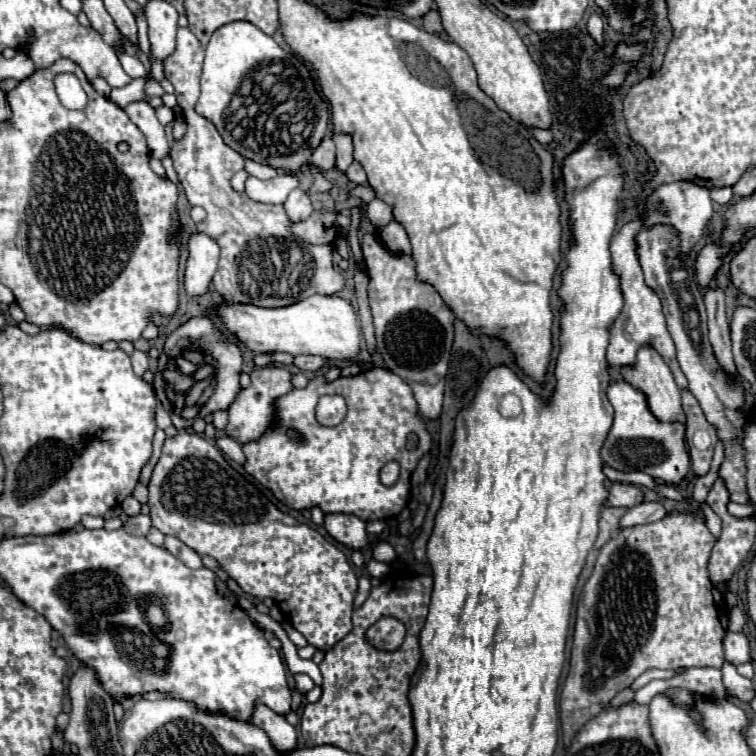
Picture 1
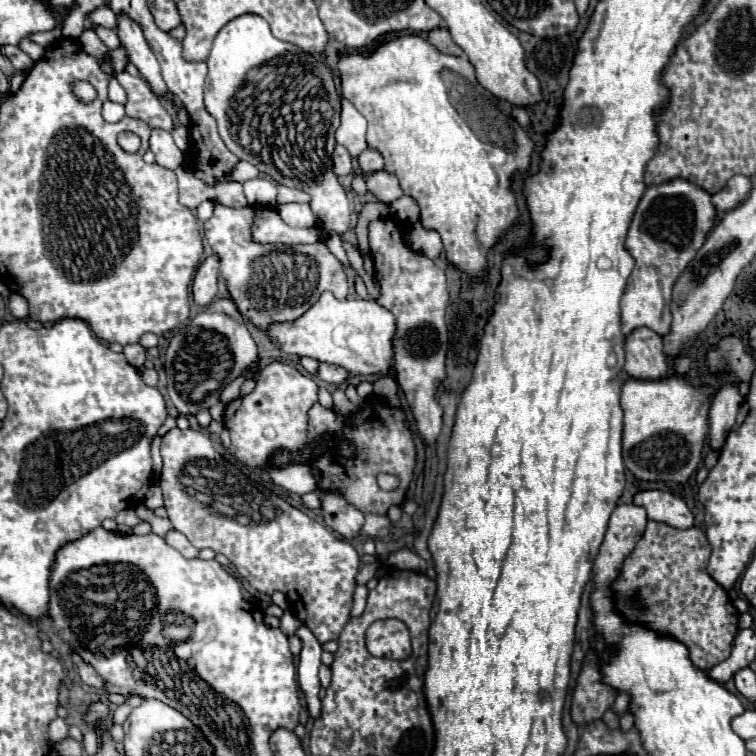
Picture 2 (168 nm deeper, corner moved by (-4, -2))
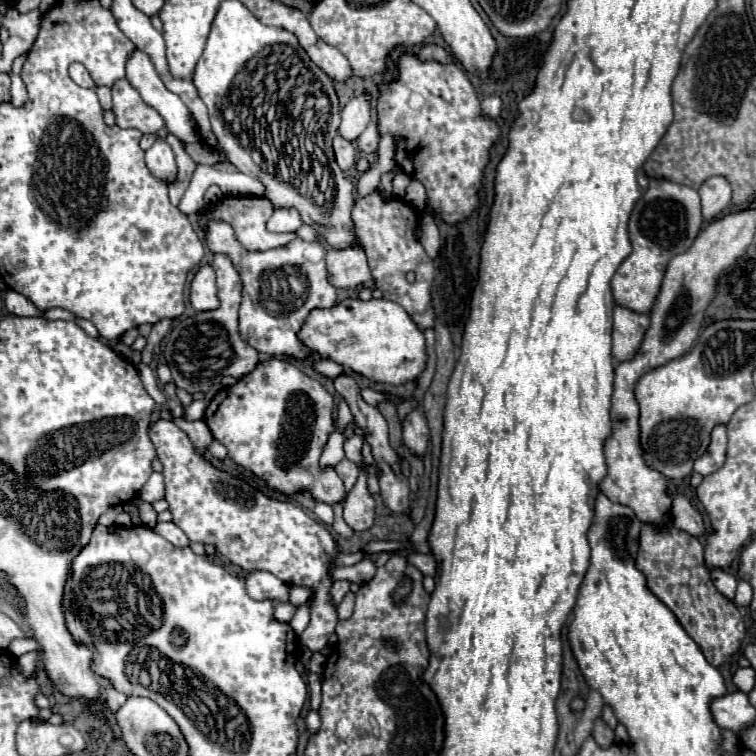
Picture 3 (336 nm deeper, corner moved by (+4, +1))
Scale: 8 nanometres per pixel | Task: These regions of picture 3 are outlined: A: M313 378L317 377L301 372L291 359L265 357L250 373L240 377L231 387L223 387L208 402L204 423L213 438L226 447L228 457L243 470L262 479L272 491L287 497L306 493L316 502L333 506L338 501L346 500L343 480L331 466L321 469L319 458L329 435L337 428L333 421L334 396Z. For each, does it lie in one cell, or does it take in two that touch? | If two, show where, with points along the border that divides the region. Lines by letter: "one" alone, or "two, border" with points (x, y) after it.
A: one

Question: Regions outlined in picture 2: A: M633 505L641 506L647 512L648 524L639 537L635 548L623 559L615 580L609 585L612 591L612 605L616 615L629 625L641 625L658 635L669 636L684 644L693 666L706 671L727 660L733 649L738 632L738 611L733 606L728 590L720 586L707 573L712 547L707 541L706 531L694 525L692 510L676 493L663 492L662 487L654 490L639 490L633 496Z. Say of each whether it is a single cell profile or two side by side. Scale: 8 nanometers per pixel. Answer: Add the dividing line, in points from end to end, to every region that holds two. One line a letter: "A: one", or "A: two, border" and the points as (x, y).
A: two, border (648, 521), (651, 519), (662, 521), (679, 528), (694, 525)

